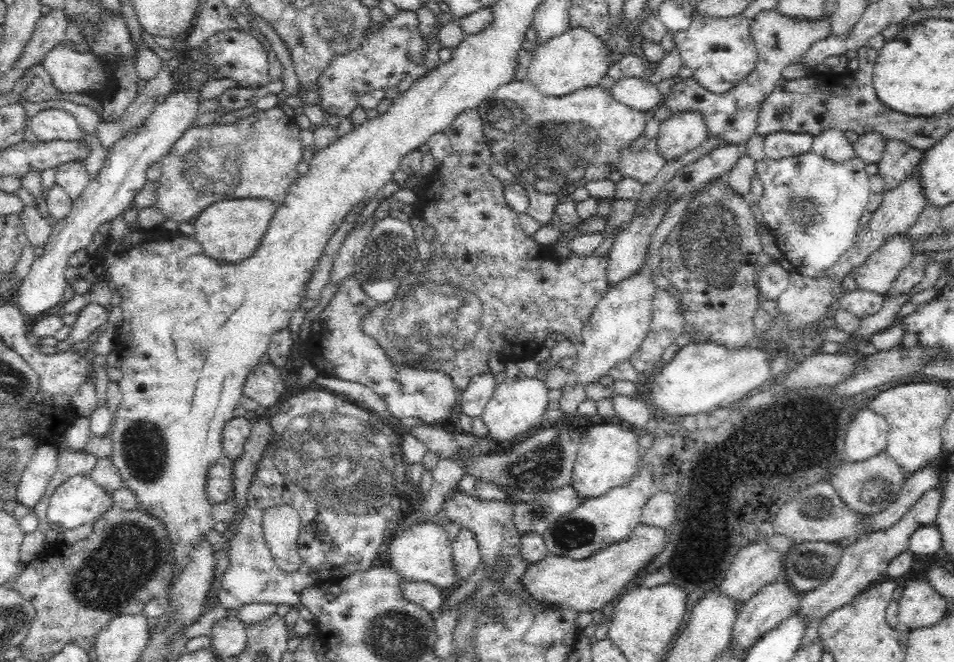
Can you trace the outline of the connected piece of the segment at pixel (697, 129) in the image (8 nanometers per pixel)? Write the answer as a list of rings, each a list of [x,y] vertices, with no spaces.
[[[701,112],[672,115],[659,124],[656,142],[660,154],[669,162],[698,148],[709,136]]]

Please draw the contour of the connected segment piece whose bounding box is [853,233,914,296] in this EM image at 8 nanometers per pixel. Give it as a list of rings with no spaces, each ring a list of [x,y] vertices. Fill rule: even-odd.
[[[906,233],[888,236],[878,250],[853,270],[857,290],[882,296],[888,293],[901,270],[910,264],[913,246]]]

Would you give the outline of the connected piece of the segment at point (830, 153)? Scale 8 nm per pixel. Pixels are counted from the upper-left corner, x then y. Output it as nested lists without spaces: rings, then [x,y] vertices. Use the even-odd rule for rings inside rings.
[[[836,128],[823,130],[814,136],[811,150],[832,162],[844,162],[855,155],[852,143]]]

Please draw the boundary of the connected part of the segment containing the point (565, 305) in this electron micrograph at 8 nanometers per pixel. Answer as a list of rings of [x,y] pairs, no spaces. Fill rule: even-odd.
[[[477,109],[462,111],[443,133],[450,141],[450,154],[441,162],[441,166],[428,176],[427,187],[425,187],[422,195],[417,197],[421,205],[417,207],[416,215],[426,222],[426,227],[430,226],[434,230],[433,238],[428,240],[431,253],[426,261],[426,266],[423,272],[410,272],[404,276],[402,281],[399,282],[395,298],[389,302],[378,303],[373,310],[370,310],[370,313],[361,322],[361,331],[378,341],[381,350],[389,356],[392,364],[397,369],[403,364],[411,364],[416,368],[432,368],[435,371],[442,371],[442,373],[449,375],[454,388],[461,392],[468,386],[472,377],[486,373],[492,374],[489,366],[489,355],[491,353],[494,353],[502,363],[508,361],[517,364],[526,359],[534,359],[540,354],[545,344],[544,341],[551,338],[551,333],[563,334],[567,340],[575,345],[580,343],[582,328],[586,325],[586,322],[589,322],[598,302],[608,294],[609,287],[606,276],[609,257],[608,254],[598,255],[595,251],[591,256],[579,257],[572,251],[568,258],[560,259],[553,250],[539,245],[532,235],[528,235],[522,230],[518,217],[519,213],[514,212],[505,199],[505,185],[490,172],[492,164],[498,164],[498,162],[493,158],[491,147],[487,143],[483,120]]]

